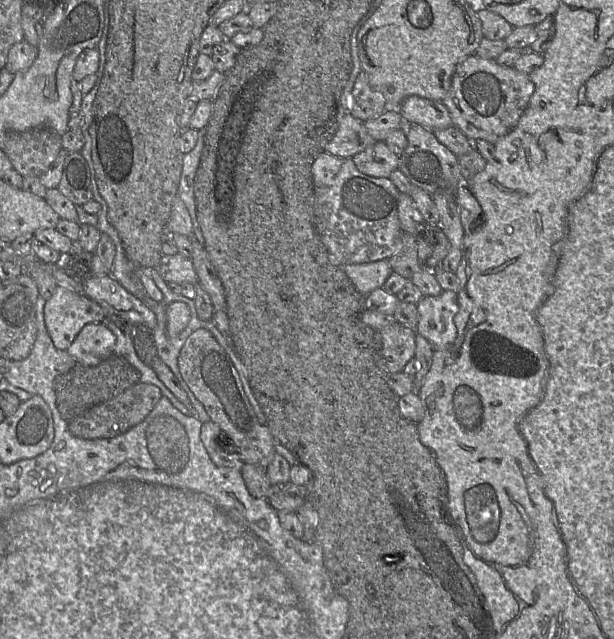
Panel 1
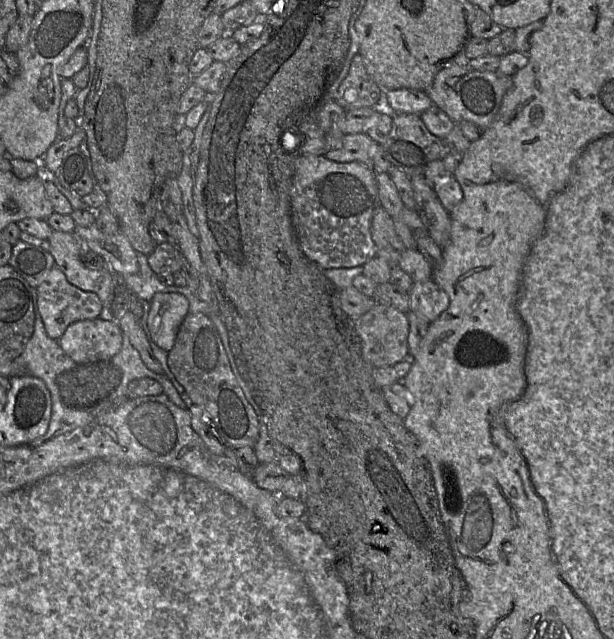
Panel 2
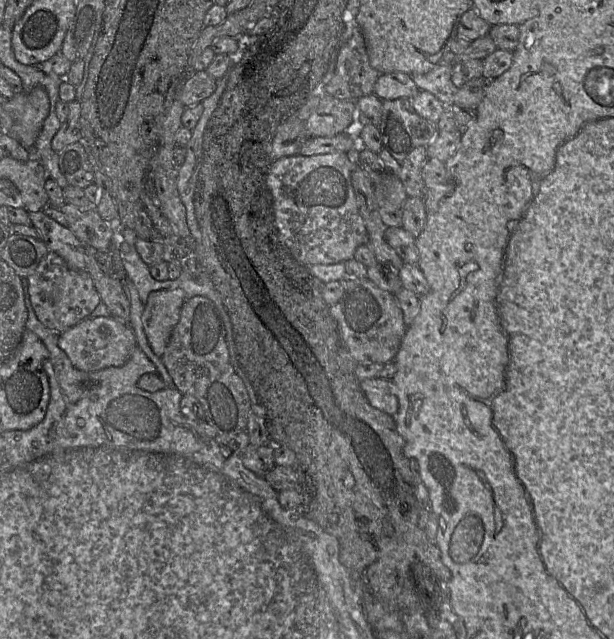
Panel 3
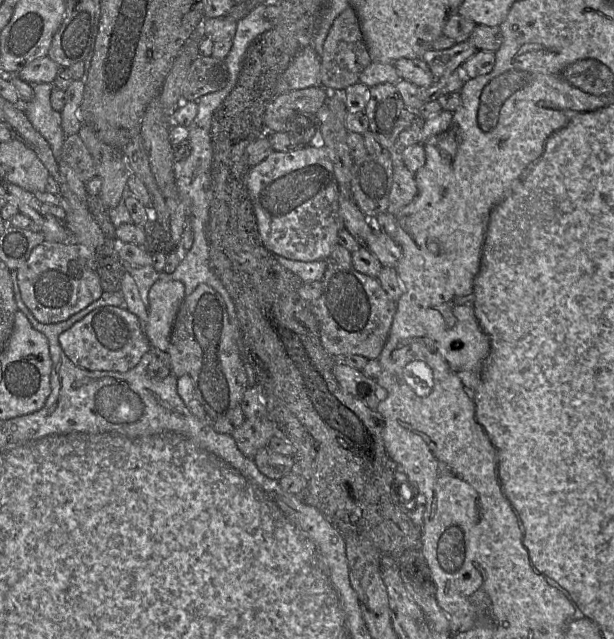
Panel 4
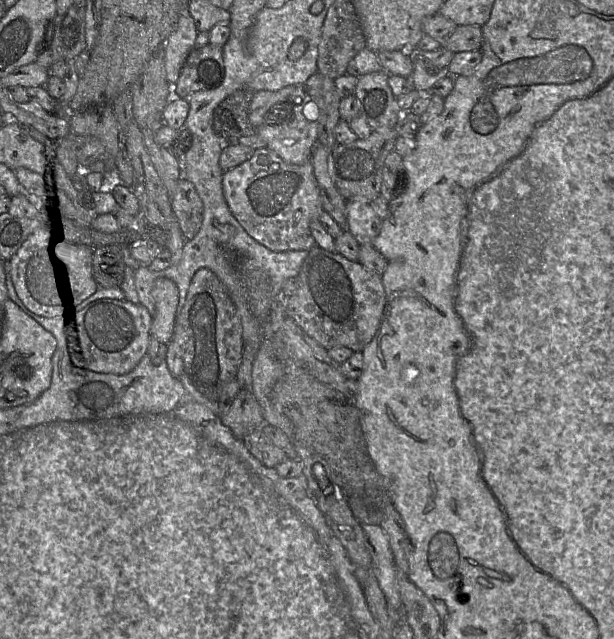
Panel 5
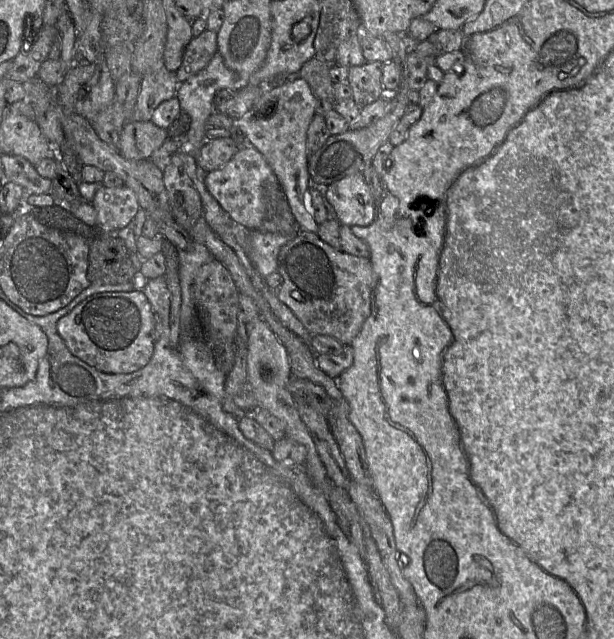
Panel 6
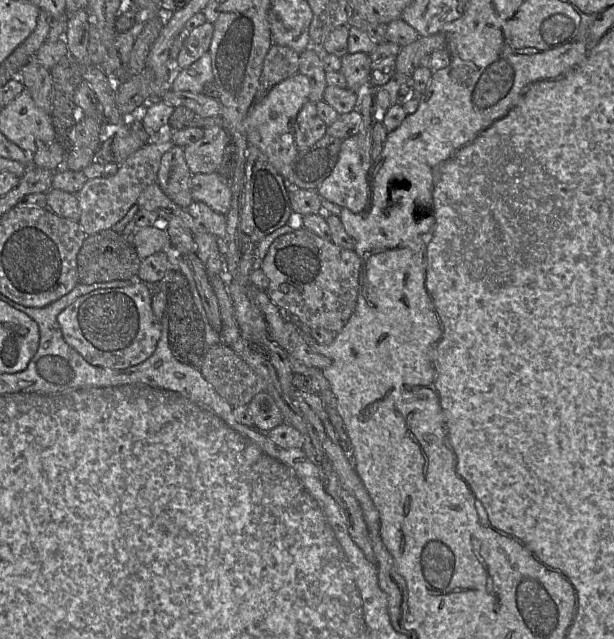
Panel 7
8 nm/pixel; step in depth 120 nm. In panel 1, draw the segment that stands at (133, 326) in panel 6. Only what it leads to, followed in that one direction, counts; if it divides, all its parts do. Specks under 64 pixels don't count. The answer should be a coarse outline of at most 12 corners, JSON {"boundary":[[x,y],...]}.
{"boundary":[[102,323],[85,325],[66,350],[97,365],[114,354],[116,336]]}

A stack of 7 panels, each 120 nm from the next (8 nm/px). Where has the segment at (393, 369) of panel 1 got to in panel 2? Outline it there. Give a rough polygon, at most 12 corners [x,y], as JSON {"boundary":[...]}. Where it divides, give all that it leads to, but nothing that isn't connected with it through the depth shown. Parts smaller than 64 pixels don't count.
{"boundary":[[376,303],[354,320],[362,356],[393,367],[409,358],[409,322]]}

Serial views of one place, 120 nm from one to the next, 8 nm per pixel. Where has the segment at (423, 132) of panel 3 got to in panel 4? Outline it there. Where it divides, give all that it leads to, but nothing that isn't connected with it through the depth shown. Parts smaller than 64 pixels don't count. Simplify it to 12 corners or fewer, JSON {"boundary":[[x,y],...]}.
{"boundary":[[390,83],[369,88],[364,114],[385,150],[425,120]]}

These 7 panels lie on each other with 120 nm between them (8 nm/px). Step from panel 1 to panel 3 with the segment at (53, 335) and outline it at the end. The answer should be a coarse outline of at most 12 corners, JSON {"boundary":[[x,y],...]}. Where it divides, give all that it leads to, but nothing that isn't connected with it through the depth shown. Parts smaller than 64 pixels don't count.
{"boundary":[[52,251],[27,281],[45,327],[59,333],[102,301],[87,271]]}

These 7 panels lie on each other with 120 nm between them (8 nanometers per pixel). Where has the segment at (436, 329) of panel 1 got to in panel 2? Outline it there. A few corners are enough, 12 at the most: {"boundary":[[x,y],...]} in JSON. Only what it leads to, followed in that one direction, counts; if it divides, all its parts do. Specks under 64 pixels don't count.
{"boundary":[[434,281],[414,282],[411,310],[428,323],[449,306]]}

